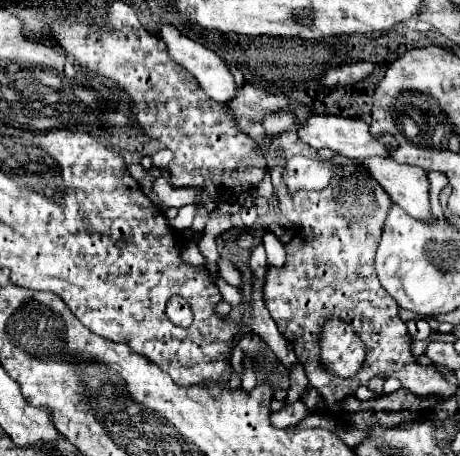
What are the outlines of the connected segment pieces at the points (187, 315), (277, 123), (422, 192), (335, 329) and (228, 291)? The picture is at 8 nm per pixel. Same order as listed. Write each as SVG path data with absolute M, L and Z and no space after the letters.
M173 295L173 297L167 301L167 315L169 315L169 319L171 319L175 325L187 325L187 327L189 327L191 321L193 321L193 313L191 313L187 301L181 299L181 297L177 297L177 295Z
M269 113L263 119L263 125L271 137L275 137L275 133L287 131L293 123L295 123L295 117L291 113Z
M369 157L361 161L369 175L391 195L393 203L405 209L411 217L431 223L429 179L421 167L401 165L393 159Z
M331 315L323 323L317 343L321 365L341 379L355 377L365 361L365 343L357 337L357 331L337 315Z
M217 275L215 277L215 281L217 281L217 287L219 287L219 291L221 291L221 295L223 295L223 299L227 301L227 303L231 303L233 307L235 305L239 305L239 289L237 287L233 287L233 285L229 285L229 283L225 283L223 279L221 279L221 275Z

